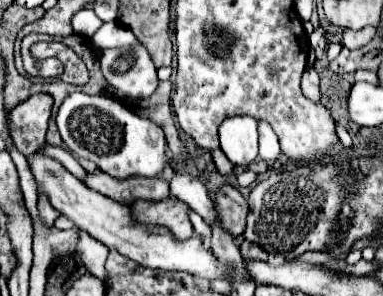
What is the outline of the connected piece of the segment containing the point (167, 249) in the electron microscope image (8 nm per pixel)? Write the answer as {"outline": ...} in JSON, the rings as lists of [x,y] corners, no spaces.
{"outline":[[[33,153],[31,157],[27,157],[27,161],[35,177],[37,189],[45,193],[49,203],[61,215],[65,215],[77,229],[87,231],[93,239],[101,241],[105,247],[117,249],[121,255],[145,267],[165,269],[165,271],[185,271],[207,279],[223,277],[223,267],[199,237],[193,237],[187,241],[175,241],[169,231],[163,231],[163,227],[143,227],[141,223],[133,223],[131,211],[127,205],[119,205],[107,199],[105,195],[99,195],[97,191],[89,191],[89,187],[83,181],[71,175],[57,159],[49,155]]]}

